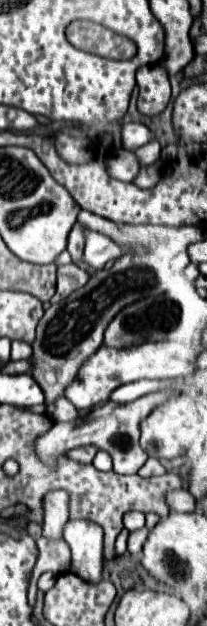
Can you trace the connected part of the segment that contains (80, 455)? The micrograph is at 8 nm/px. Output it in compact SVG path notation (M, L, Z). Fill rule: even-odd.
M84 446L84 448L76 448L76 450L72 450L68 456L74 458L76 462L86 462L86 464L90 464L90 462L94 460L96 452L98 452L96 446Z

